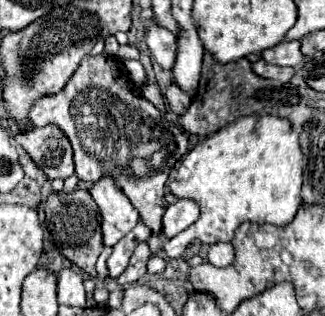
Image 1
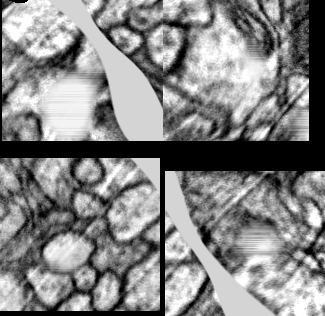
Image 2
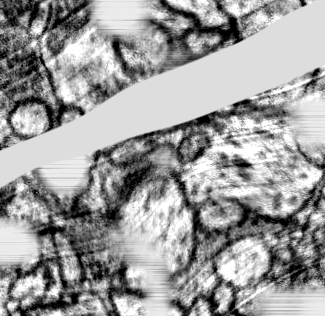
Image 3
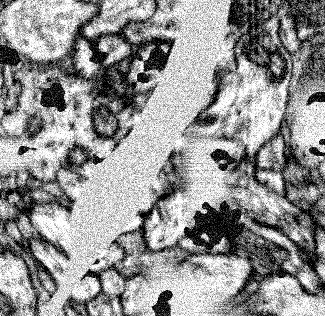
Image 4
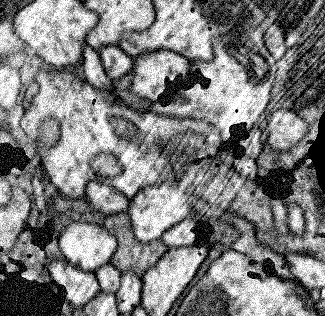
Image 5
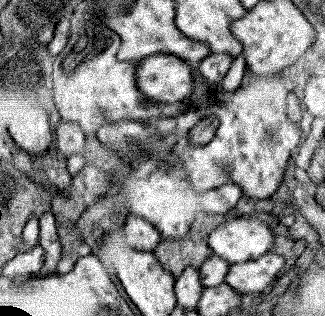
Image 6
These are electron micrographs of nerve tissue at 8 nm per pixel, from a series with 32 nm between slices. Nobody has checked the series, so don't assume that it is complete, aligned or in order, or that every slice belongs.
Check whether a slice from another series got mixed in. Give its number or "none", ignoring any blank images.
1

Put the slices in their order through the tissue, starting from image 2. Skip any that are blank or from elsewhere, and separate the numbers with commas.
2, 5, 4, 6, 3

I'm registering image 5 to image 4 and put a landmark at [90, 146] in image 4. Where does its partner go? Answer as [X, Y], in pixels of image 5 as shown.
[116, 155]

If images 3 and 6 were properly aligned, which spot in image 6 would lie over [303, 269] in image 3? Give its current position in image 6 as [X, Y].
[307, 247]

